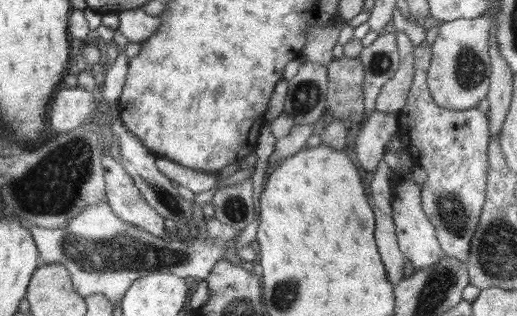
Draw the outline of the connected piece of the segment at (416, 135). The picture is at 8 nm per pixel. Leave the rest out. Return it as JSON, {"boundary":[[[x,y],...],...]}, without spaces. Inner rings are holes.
{"boundary":[[[426,40],[414,49],[414,80],[407,95],[406,106],[401,110],[399,139],[414,160],[428,174],[428,180],[422,185],[421,204],[424,213],[435,227],[435,234],[441,248],[448,257],[467,261],[471,248],[471,239],[479,225],[482,206],[486,201],[488,179],[487,149],[491,140],[488,117],[477,108],[465,111],[445,109],[436,105],[427,85],[428,69],[431,63],[431,45]]]}

